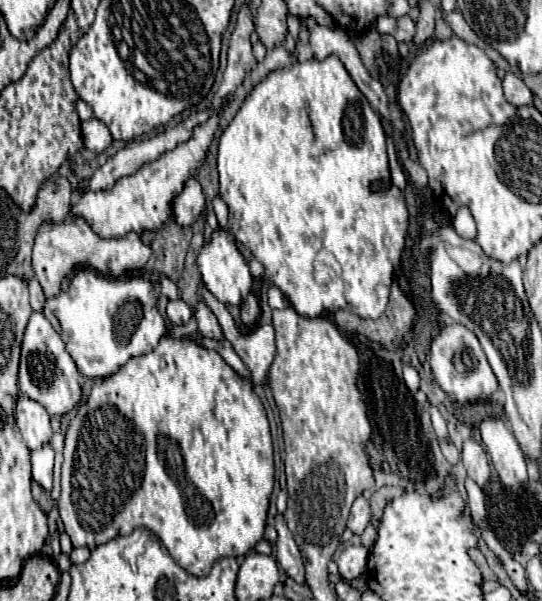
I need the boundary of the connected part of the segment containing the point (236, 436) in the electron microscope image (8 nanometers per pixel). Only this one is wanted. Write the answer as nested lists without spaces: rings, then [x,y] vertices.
[[[164,336],[152,352],[138,356],[138,358],[130,358],[116,374],[112,374],[104,380],[96,380],[86,404],[82,404],[76,410],[76,416],[70,420],[68,430],[66,430],[66,440],[64,440],[62,496],[58,502],[58,510],[60,510],[64,530],[70,536],[74,548],[88,546],[86,544],[88,532],[108,532],[108,540],[112,540],[116,536],[130,534],[134,528],[146,526],[146,530],[160,536],[160,540],[166,544],[170,556],[188,574],[200,578],[210,572],[210,568],[216,560],[230,558],[230,556],[246,556],[264,538],[266,514],[268,514],[268,506],[270,506],[272,488],[274,488],[274,450],[272,450],[270,424],[266,418],[264,404],[262,404],[260,396],[254,392],[254,386],[250,384],[250,380],[240,378],[224,362],[224,358],[218,352],[206,350],[204,346],[200,346],[192,340],[176,340],[172,336]]]

